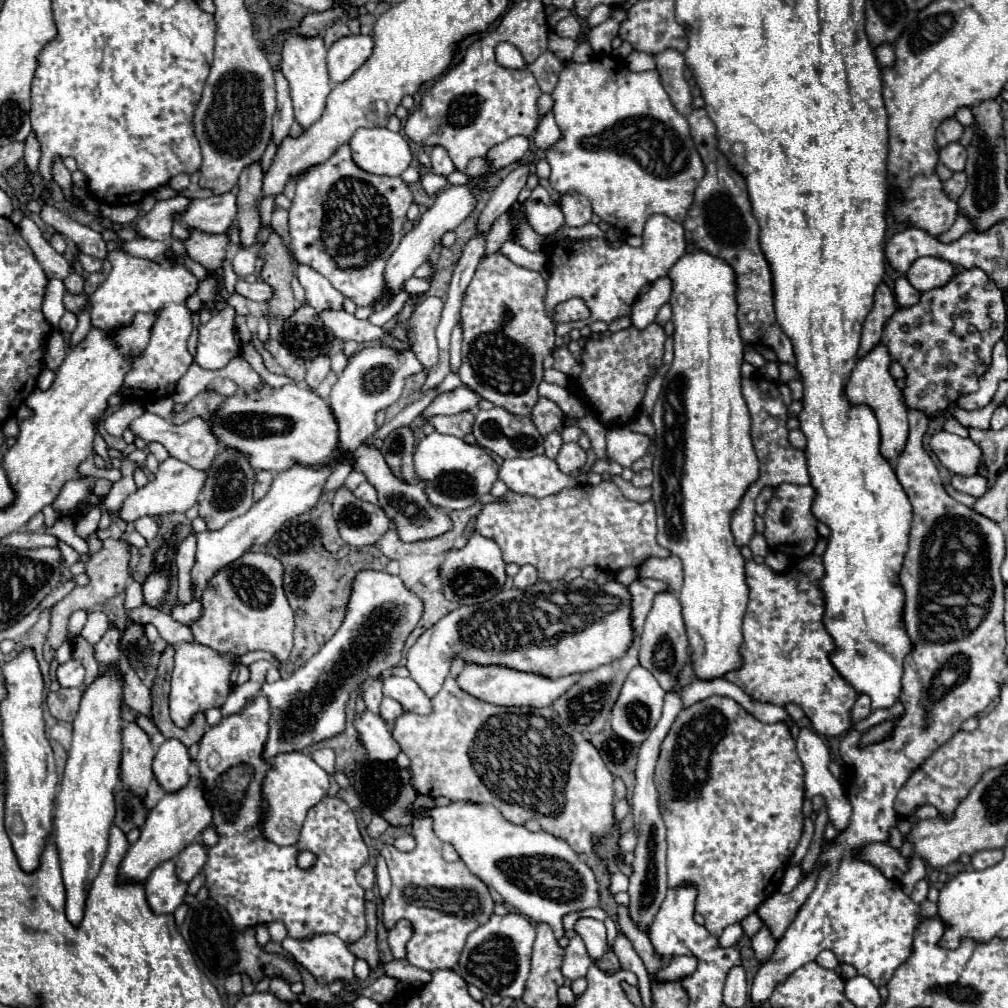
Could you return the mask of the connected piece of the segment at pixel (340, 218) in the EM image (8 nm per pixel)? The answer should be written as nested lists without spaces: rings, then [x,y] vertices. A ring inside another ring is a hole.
[[[345,144],[327,162],[313,166],[297,180],[295,198],[289,208],[291,250],[299,264],[307,264],[323,274],[343,296],[355,300],[357,306],[367,306],[383,292],[383,268],[405,236],[403,222],[407,220],[405,214],[411,202],[413,194],[401,178],[375,176],[361,170],[351,158],[351,148]]]

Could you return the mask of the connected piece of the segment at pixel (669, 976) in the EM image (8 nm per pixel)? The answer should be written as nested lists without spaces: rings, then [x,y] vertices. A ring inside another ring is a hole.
[[[675,956],[669,960],[669,966],[665,966],[663,970],[657,972],[659,980],[679,980],[681,976],[691,976],[691,972],[695,972],[697,968],[697,960],[695,956]]]

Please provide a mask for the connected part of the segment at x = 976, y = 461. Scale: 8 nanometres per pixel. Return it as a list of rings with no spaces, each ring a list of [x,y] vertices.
[[[941,430],[933,434],[931,448],[939,456],[939,462],[953,474],[961,474],[961,476],[987,474],[987,468],[983,464],[983,452],[969,438],[961,438]]]

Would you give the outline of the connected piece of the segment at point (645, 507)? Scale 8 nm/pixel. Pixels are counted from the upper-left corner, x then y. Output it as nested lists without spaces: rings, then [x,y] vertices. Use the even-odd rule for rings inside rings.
[[[601,482],[595,488],[589,484],[563,488],[545,498],[523,496],[509,490],[503,498],[505,504],[483,506],[475,530],[499,544],[507,564],[533,564],[539,570],[539,580],[561,580],[567,570],[585,566],[617,572],[625,566],[639,566],[649,556],[671,554],[655,540],[657,528],[653,502],[631,502],[613,482]]]

